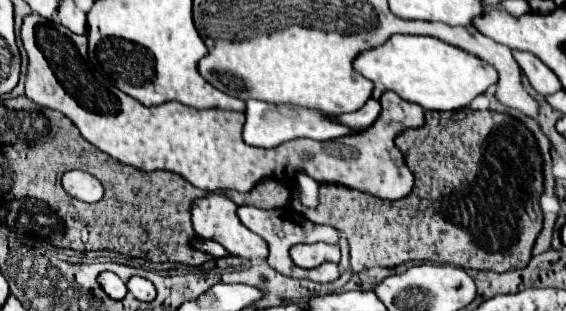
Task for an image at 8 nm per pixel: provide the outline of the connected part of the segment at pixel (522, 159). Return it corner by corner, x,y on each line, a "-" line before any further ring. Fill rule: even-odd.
467,110
466,116
463,113
465,111
457,115
427,111
427,123
423,127
405,129
397,135
395,143
415,175
415,187
405,199
383,201
357,189
325,183
319,189
317,209
305,209
297,201
297,187
291,189
289,205
309,221
331,225
347,235
351,269
355,273
371,267
397,267
405,261
439,261
463,269
485,269
495,273
525,269
535,239
543,229
543,211
539,207
539,195
543,193
543,157
539,145
533,133
509,113
473,110

